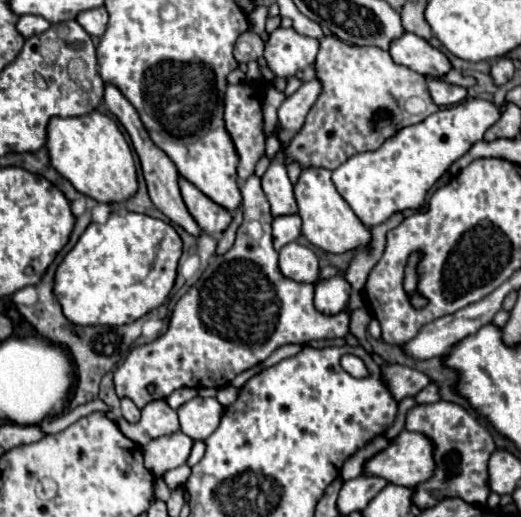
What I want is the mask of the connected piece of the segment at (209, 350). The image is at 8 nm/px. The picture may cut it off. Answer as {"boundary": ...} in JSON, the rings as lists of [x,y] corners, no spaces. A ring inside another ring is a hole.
{"boundary":[[[251,176],[241,184],[243,194],[243,224],[237,230],[237,240],[229,252],[223,256],[215,256],[201,278],[189,288],[187,294],[179,298],[175,304],[169,328],[157,340],[135,346],[125,362],[115,370],[115,390],[117,396],[131,398],[139,408],[143,408],[151,400],[167,398],[173,390],[189,386],[189,388],[223,388],[237,374],[261,364],[271,356],[279,346],[285,344],[305,344],[311,340],[323,338],[343,338],[349,332],[349,314],[343,310],[337,316],[323,316],[313,306],[313,284],[299,284],[285,278],[277,266],[277,252],[273,248],[271,238],[271,212],[269,202],[261,190],[259,176]],[[249,220],[259,220],[263,226],[263,236],[259,240],[251,240],[247,236]]]}

